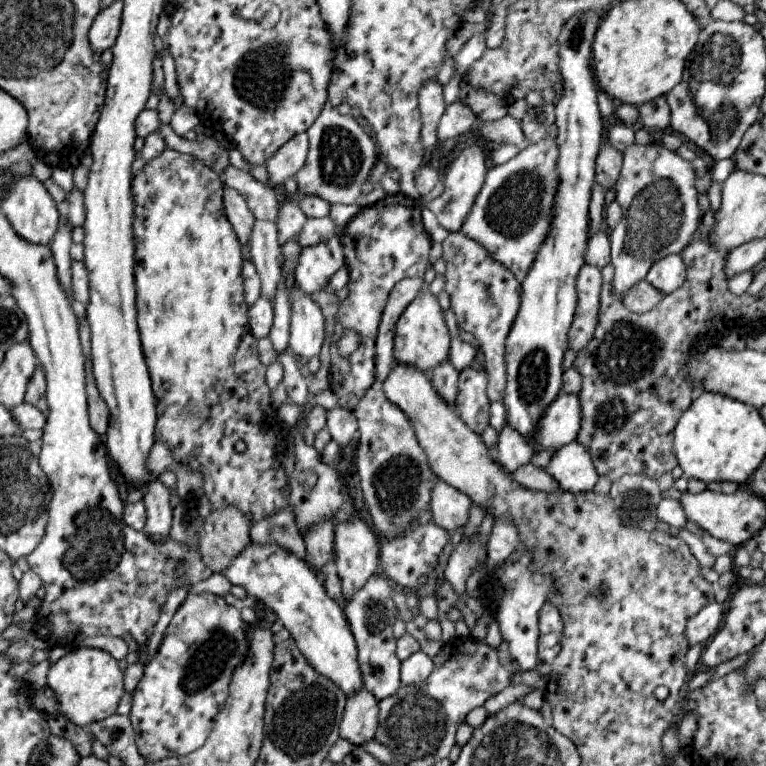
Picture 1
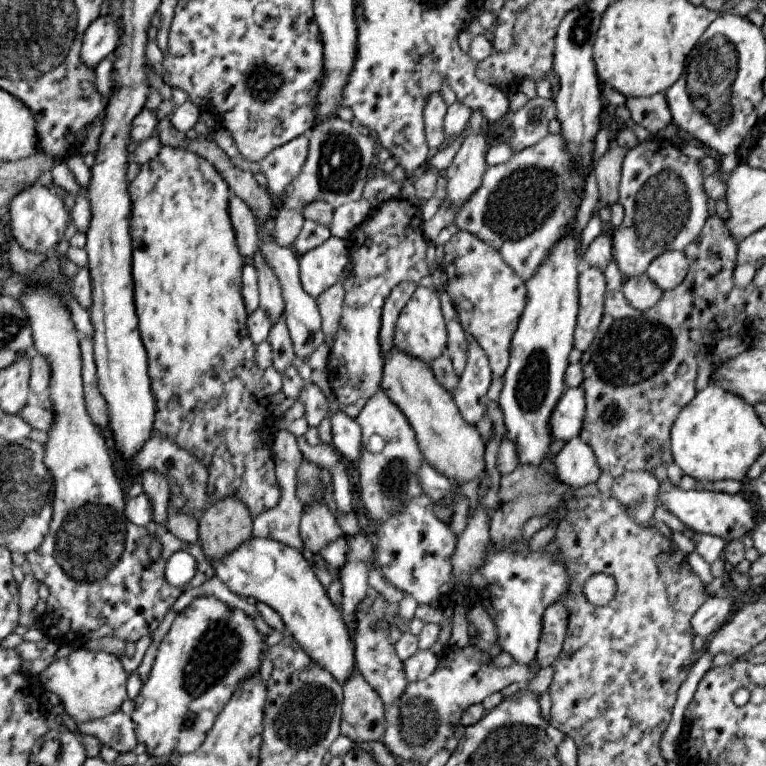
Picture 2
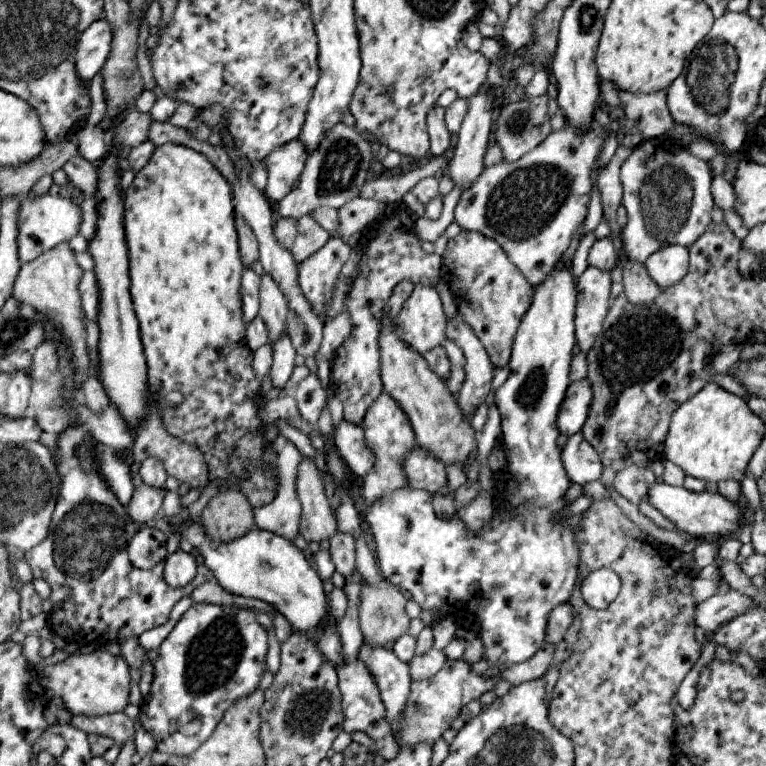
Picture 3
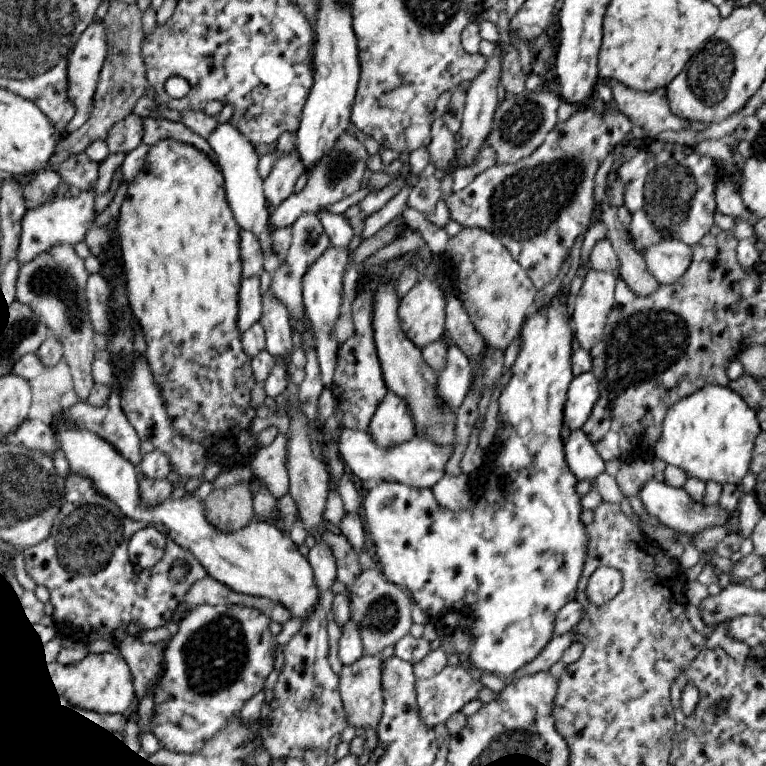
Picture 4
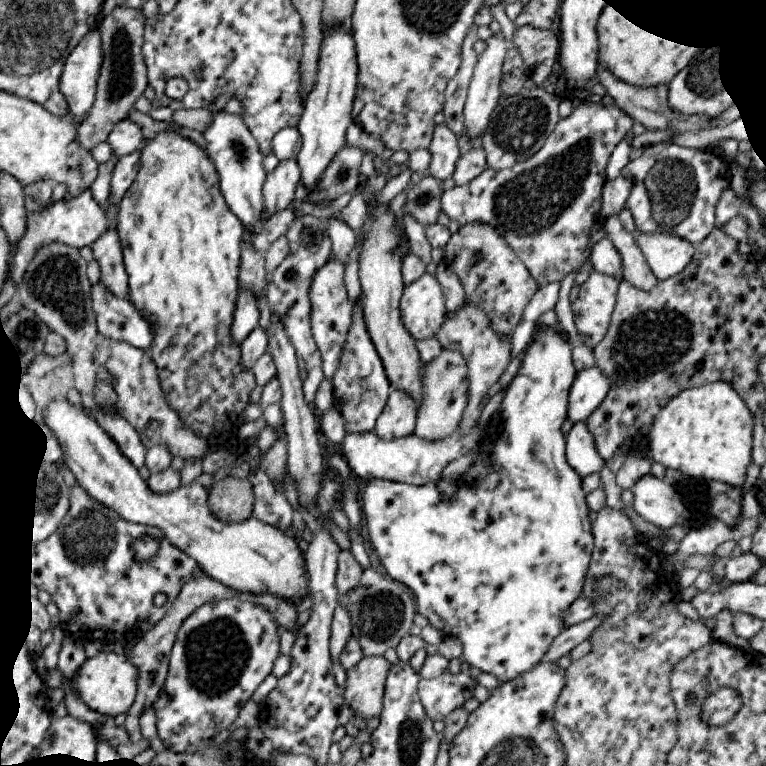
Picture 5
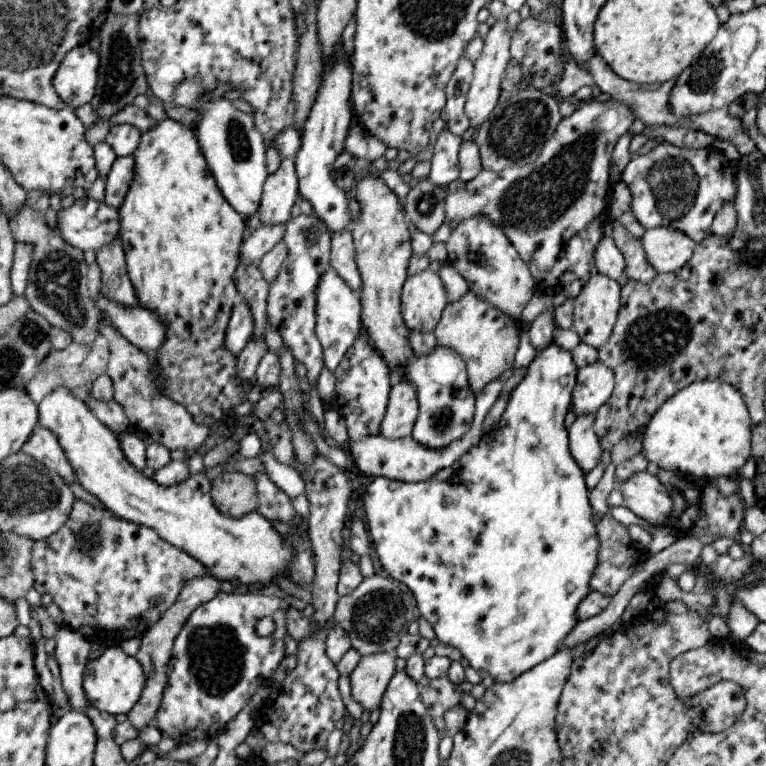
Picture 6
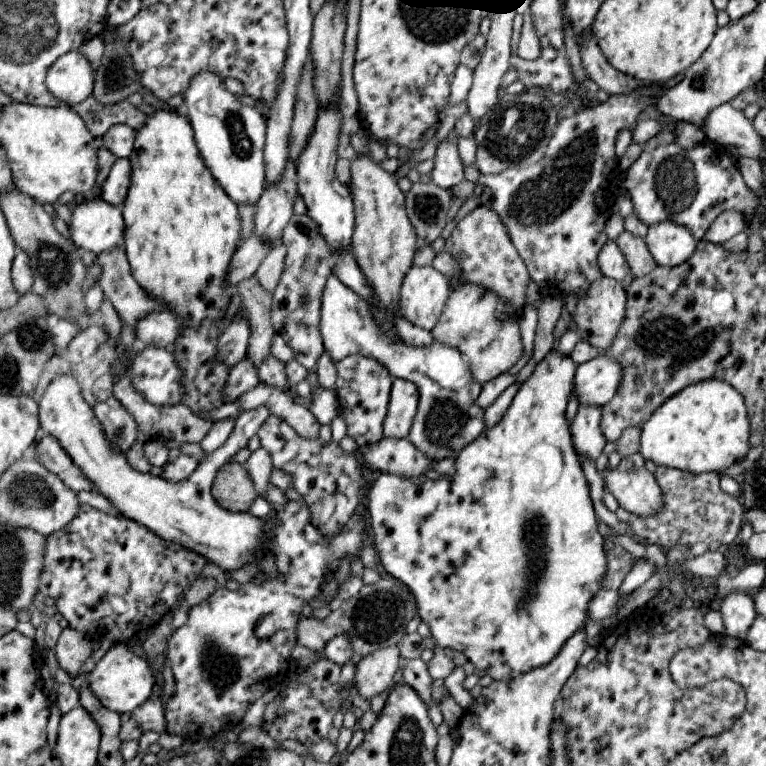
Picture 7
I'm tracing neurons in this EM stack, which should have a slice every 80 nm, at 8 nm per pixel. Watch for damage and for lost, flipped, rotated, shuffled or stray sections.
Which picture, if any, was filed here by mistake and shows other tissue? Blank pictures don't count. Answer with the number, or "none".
none

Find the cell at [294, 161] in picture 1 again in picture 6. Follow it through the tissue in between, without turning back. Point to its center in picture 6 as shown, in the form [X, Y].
[280, 190]

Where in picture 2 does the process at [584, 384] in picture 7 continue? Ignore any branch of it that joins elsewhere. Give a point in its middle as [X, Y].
[565, 423]

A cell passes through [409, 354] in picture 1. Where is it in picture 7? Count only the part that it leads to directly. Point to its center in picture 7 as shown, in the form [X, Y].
[424, 291]

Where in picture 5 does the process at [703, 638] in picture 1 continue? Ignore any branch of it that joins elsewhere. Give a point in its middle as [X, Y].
[765, 602]

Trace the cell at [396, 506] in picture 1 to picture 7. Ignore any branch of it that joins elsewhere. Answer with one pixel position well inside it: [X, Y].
[403, 404]

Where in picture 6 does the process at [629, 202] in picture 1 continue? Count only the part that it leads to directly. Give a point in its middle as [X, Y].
[671, 187]

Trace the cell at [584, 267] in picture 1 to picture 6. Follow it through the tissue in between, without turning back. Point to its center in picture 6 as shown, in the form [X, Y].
[597, 303]

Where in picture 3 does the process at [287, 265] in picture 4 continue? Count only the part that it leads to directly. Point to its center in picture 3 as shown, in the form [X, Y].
[310, 238]

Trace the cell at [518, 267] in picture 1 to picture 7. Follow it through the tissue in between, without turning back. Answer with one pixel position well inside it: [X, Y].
[555, 212]

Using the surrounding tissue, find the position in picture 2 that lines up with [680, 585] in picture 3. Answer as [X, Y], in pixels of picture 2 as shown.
[680, 585]

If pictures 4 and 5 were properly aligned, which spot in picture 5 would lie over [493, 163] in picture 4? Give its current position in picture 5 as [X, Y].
[493, 163]

